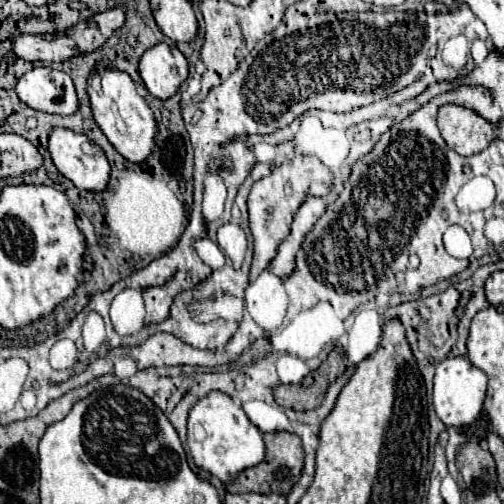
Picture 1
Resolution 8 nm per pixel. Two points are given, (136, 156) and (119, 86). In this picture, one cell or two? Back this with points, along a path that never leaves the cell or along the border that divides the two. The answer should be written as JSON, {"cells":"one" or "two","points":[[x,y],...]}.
{"cells":"one","points":[[124,95]]}

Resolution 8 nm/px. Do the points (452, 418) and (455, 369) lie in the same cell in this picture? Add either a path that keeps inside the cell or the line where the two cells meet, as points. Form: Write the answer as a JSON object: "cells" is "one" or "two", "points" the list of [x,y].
{"cells":"one","points":[[457,393]]}

